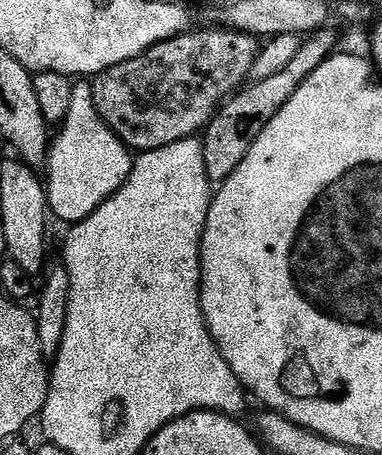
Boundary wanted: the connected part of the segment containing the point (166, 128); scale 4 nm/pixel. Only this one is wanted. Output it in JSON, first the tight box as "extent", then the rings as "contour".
{"extent":[92,28,259,151],"contour":[[[224,28],[197,29],[155,44],[147,52],[115,68],[104,70],[92,79],[93,99],[99,116],[130,151],[163,148],[167,144],[200,135],[208,127],[218,107],[249,78],[249,70],[259,53],[259,42],[254,35]]]}

